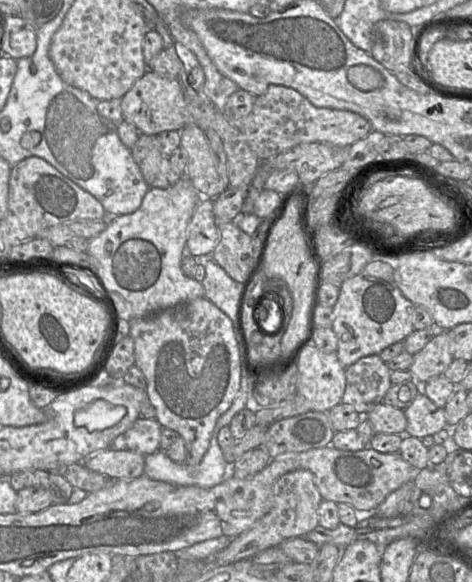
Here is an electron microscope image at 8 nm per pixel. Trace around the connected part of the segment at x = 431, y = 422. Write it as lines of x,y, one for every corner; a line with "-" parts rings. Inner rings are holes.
419,393
404,412
407,418
406,433
413,437
434,435
447,425
444,407
435,405
423,393

